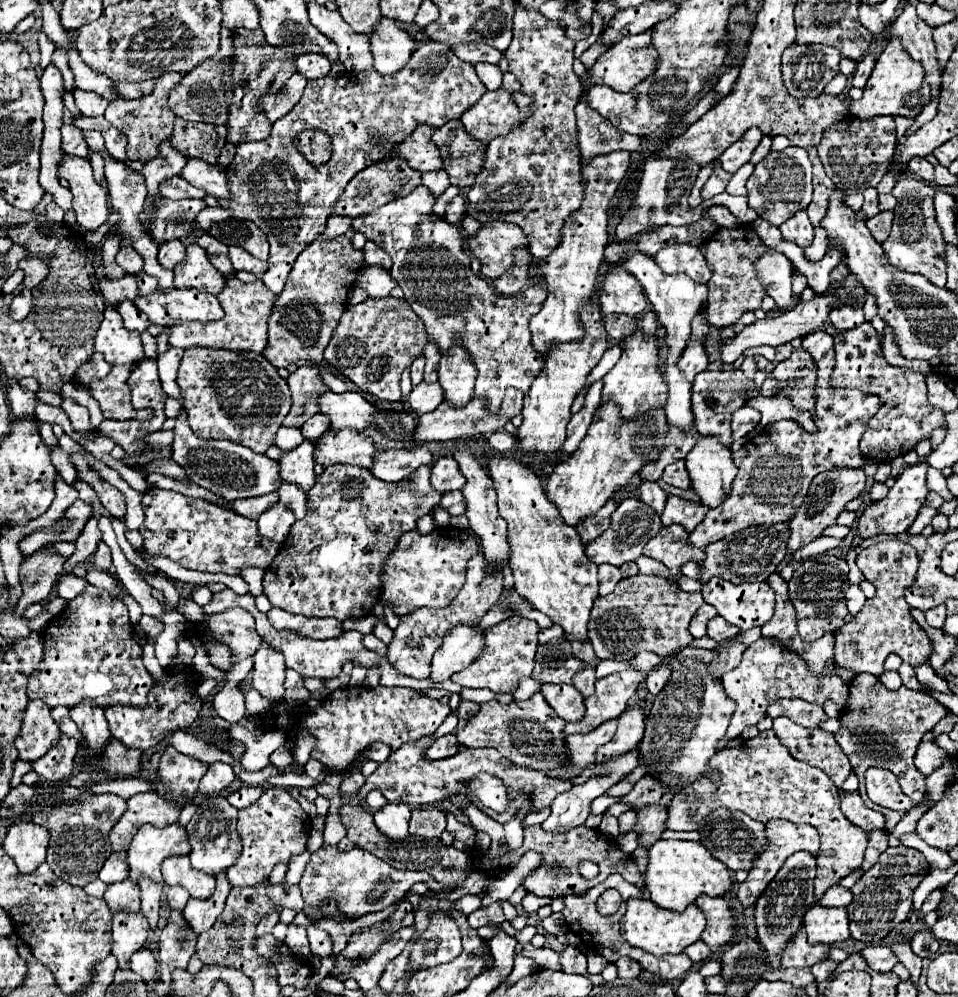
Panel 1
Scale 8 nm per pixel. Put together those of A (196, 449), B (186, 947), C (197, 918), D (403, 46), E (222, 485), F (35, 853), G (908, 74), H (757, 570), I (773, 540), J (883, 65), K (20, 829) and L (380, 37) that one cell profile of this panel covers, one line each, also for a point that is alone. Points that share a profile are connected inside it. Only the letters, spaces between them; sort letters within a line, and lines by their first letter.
A E
B
C
D L
F K
G J
H I

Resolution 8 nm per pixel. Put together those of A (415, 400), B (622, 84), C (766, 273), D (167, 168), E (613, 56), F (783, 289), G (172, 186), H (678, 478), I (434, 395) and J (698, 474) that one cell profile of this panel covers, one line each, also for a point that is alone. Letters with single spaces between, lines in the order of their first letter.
A I
B E
C F
D
G
H
J

